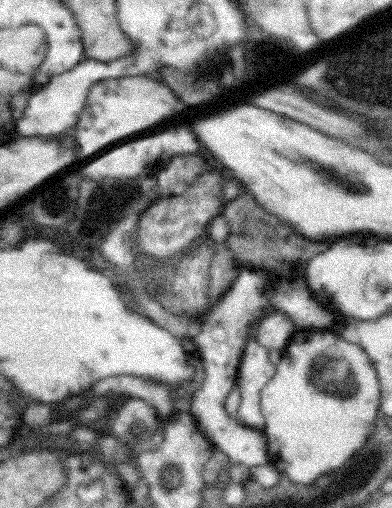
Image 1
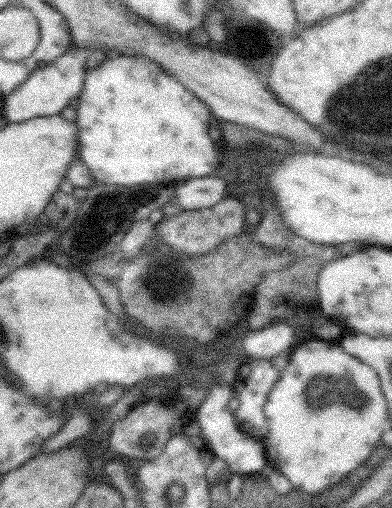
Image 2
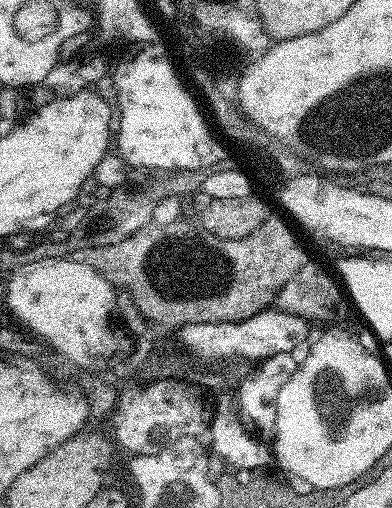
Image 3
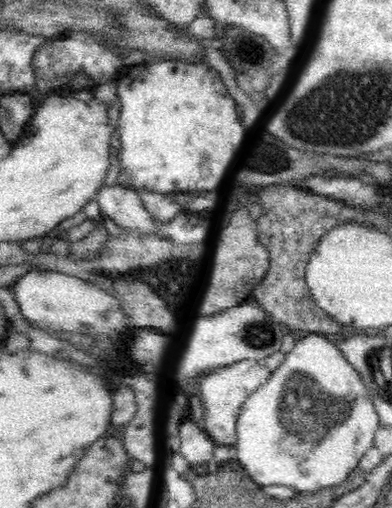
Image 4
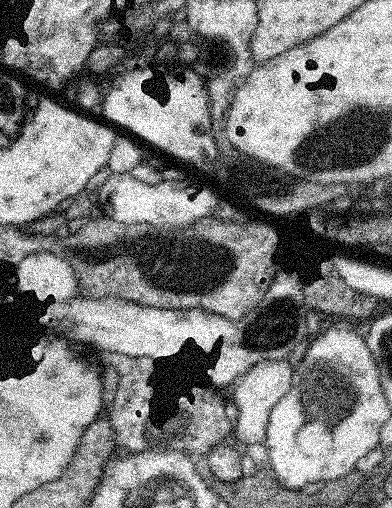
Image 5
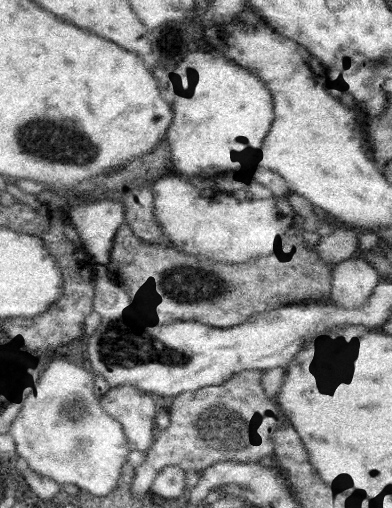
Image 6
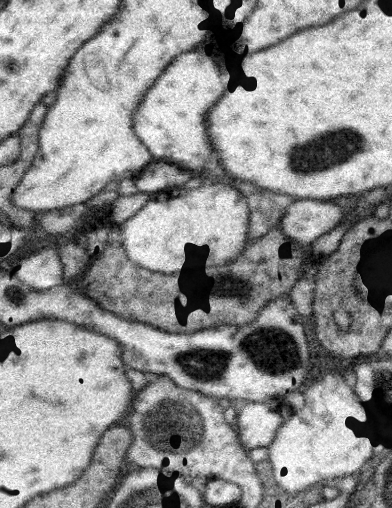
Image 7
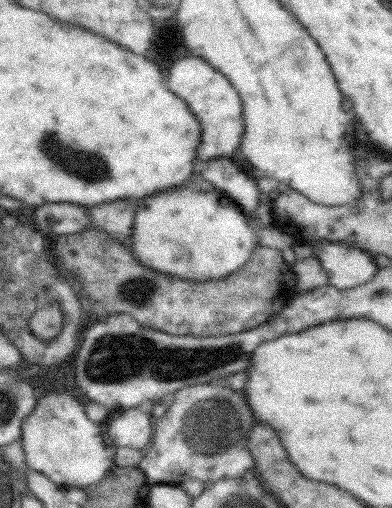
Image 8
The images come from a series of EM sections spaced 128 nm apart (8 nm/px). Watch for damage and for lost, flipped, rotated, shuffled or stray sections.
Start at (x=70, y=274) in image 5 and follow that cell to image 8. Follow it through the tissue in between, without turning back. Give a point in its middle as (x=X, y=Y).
(x=347, y=268)

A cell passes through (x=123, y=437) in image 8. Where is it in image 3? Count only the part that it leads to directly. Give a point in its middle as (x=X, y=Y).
(x=259, y=392)

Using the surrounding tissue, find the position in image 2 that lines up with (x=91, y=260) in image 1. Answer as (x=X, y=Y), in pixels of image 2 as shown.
(x=99, y=273)

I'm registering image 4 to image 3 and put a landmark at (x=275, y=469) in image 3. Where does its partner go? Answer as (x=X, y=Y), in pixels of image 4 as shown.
(x=239, y=464)

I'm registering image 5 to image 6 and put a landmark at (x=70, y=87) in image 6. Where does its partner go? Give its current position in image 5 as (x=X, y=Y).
(x=315, y=101)

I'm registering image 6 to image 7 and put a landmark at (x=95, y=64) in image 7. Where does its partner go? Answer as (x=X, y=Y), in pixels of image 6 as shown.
(x=296, y=64)

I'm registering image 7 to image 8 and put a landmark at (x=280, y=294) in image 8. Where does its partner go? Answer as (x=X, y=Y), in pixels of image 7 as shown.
(x=111, y=294)

